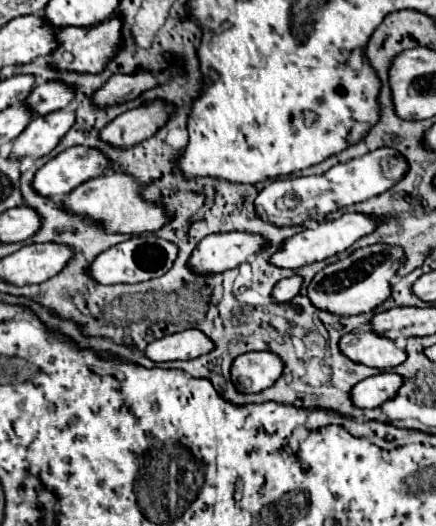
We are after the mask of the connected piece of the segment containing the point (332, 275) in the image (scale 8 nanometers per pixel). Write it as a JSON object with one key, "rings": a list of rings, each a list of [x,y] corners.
{"rings":[[[376,243],[356,249],[348,257],[324,267],[308,285],[308,297],[318,305],[338,315],[360,315],[380,307],[392,295],[392,277],[404,265],[404,249],[388,243]]]}

